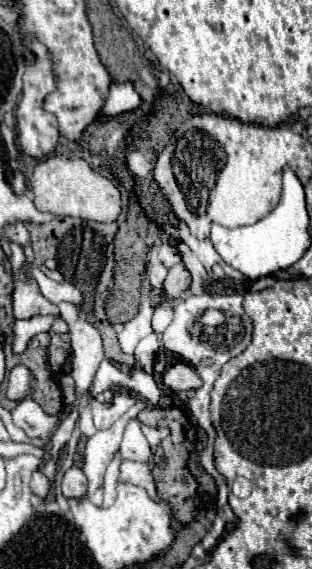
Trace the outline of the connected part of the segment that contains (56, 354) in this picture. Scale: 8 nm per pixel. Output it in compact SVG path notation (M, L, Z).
M54 333L50 347L48 347L48 363L52 371L60 371L70 355L70 335L68 333Z

